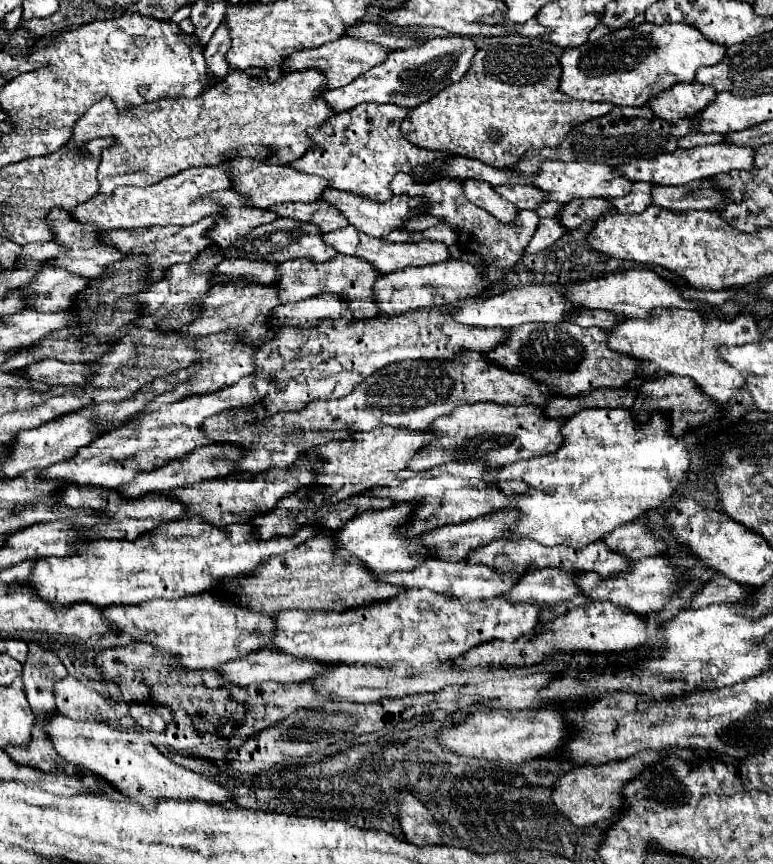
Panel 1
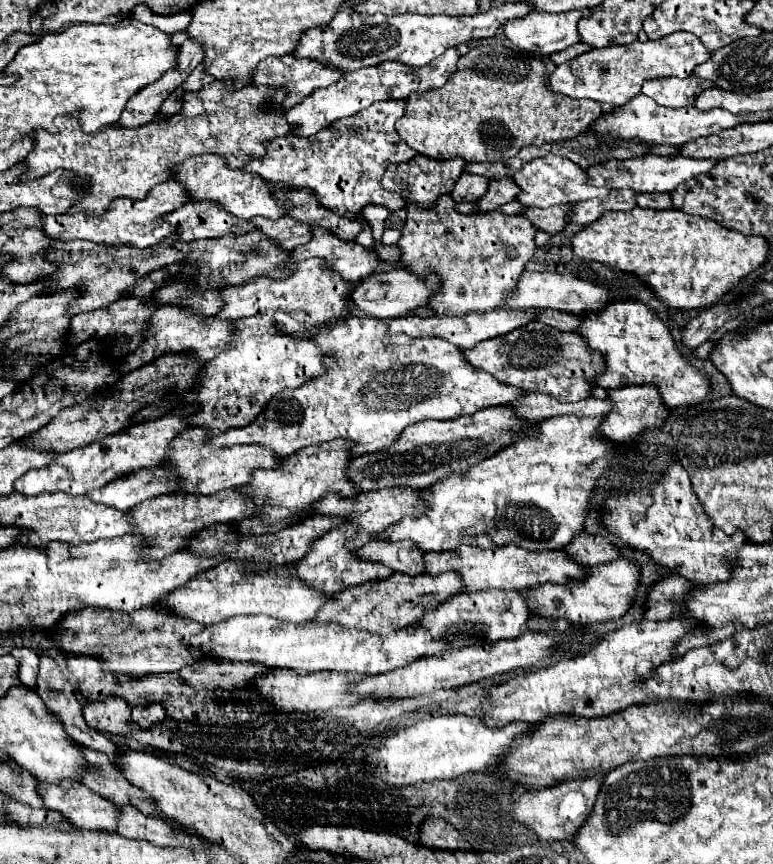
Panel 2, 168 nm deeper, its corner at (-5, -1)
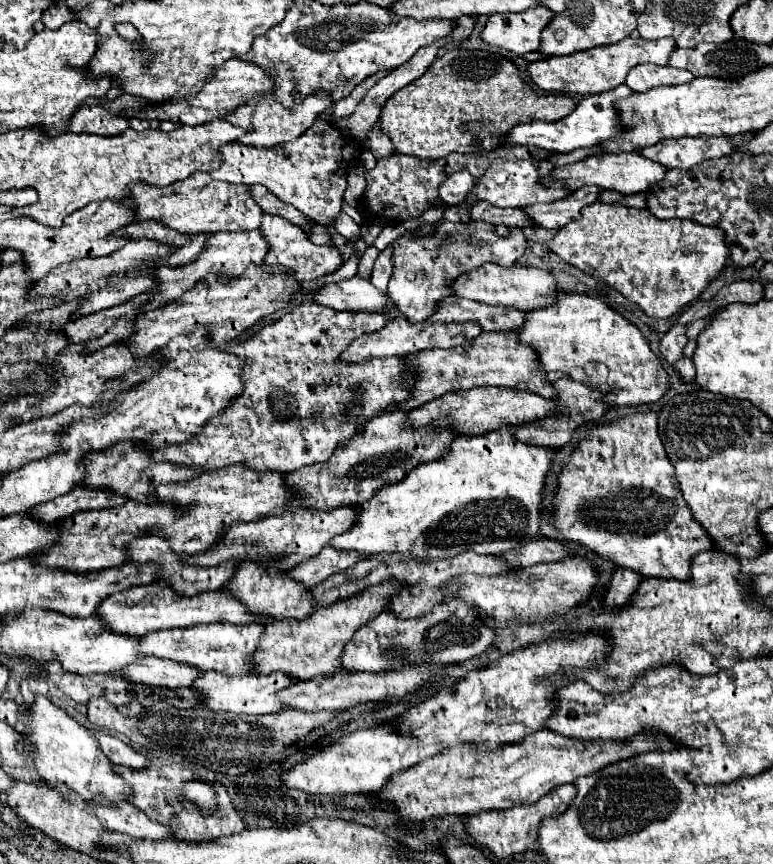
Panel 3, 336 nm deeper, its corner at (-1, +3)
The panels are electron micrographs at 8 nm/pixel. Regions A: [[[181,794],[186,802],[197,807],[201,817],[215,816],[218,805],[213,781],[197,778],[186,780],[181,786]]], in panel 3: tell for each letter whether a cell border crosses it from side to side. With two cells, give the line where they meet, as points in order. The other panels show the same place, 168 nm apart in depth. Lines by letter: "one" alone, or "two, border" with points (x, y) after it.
A: one

